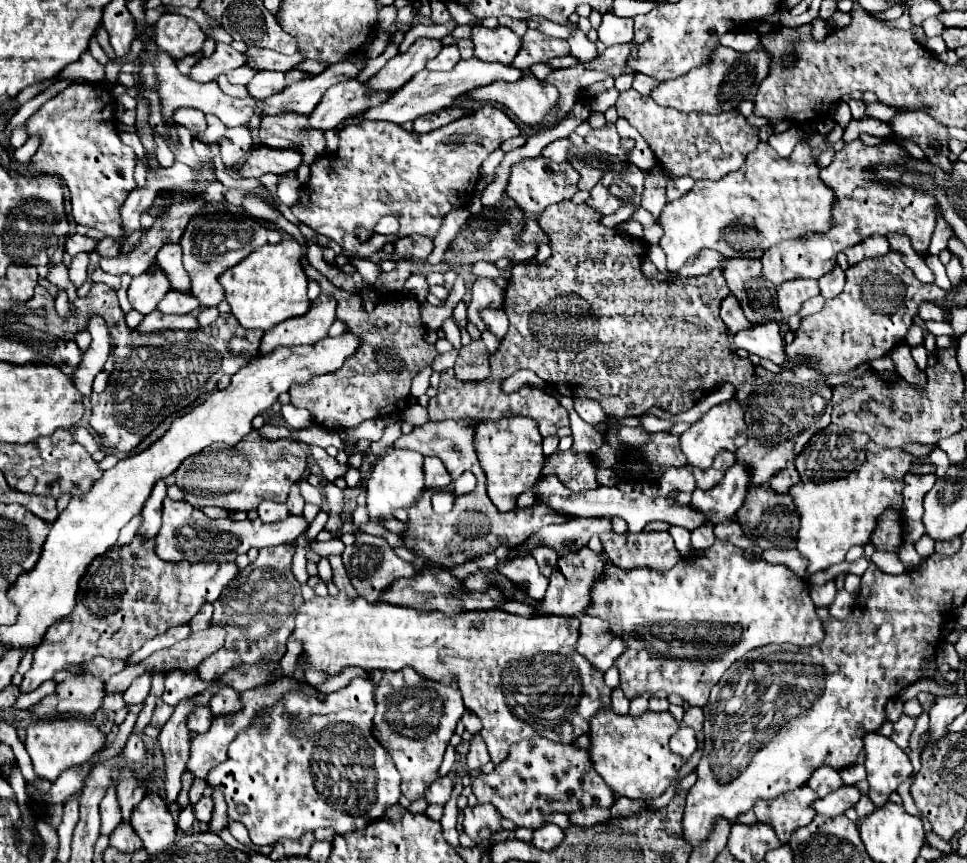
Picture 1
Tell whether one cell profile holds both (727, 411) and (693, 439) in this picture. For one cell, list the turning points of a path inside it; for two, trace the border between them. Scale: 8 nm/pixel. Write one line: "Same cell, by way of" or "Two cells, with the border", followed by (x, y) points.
Same cell, by way of (695, 445)

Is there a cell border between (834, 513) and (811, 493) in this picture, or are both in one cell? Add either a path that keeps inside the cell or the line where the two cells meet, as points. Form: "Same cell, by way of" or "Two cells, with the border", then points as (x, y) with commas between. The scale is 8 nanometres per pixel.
Same cell, by way of (822, 505)

